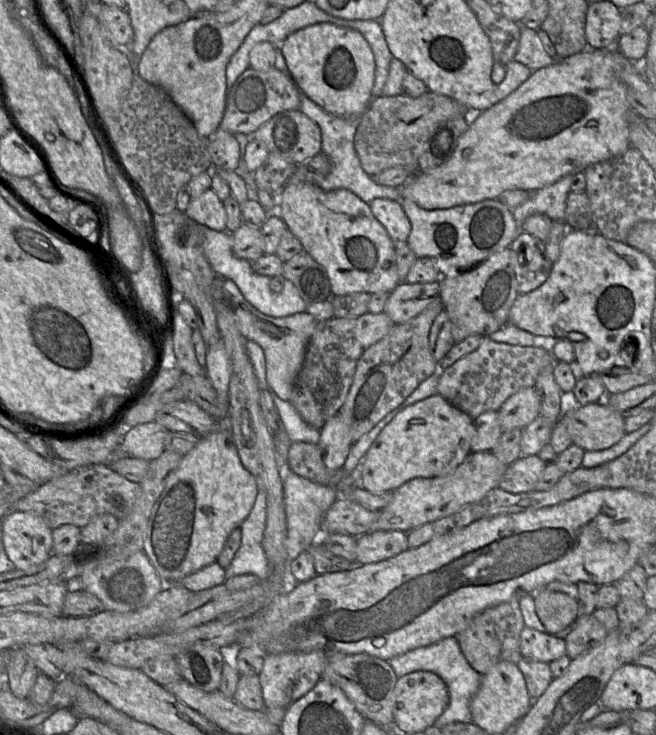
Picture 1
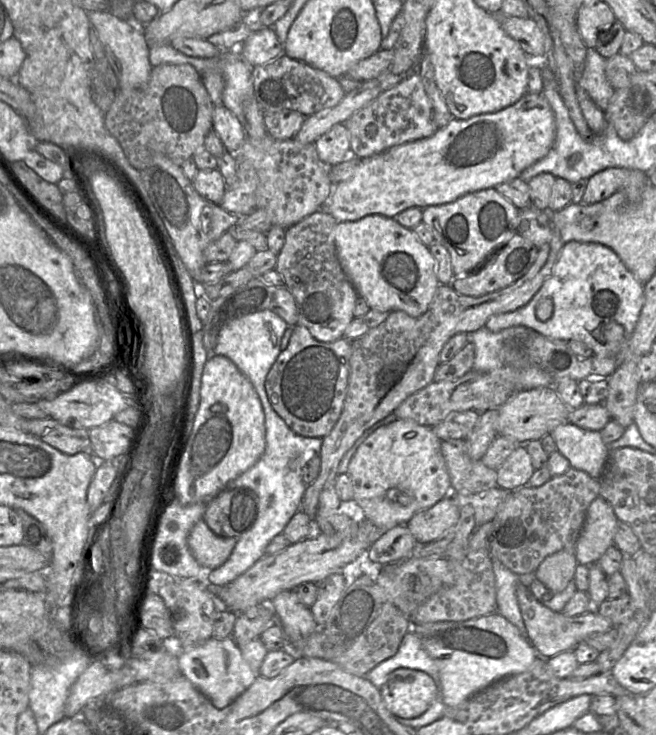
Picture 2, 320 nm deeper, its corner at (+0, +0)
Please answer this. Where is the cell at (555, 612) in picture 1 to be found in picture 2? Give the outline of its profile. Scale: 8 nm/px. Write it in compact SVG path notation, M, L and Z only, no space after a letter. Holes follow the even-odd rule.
M562 550L541 562L535 572L536 579L552 592L561 592L574 579L577 566L575 552Z

